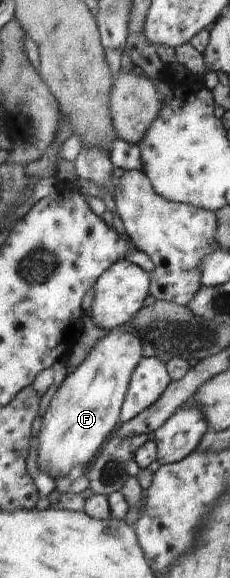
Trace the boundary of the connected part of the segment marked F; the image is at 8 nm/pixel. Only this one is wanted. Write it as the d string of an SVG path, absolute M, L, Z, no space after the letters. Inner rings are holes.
M127 322L104 335L88 356L60 381L59 389L50 401L39 435L37 463L45 474L67 475L75 465L87 468L103 446L103 441L117 427L122 403L143 348L134 327Z

